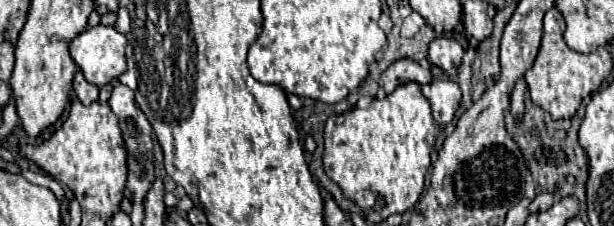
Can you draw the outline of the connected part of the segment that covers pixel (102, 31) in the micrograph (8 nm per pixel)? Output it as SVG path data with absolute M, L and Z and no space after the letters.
M113 26L87 28L71 40L71 56L85 78L95 86L105 86L125 70L127 38Z

